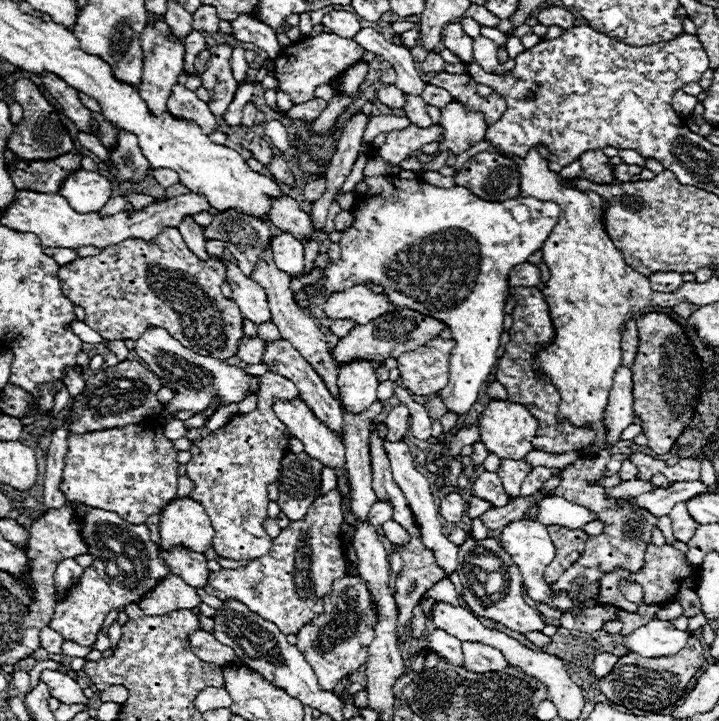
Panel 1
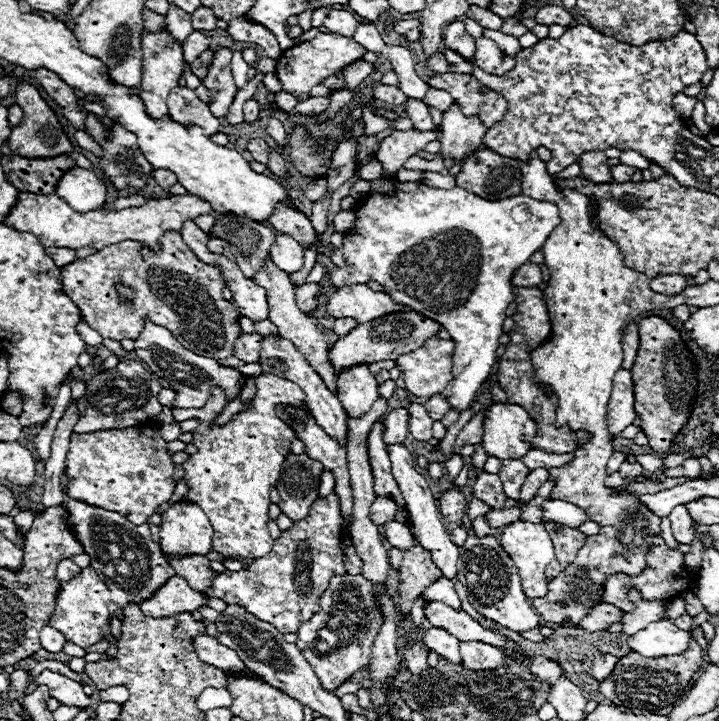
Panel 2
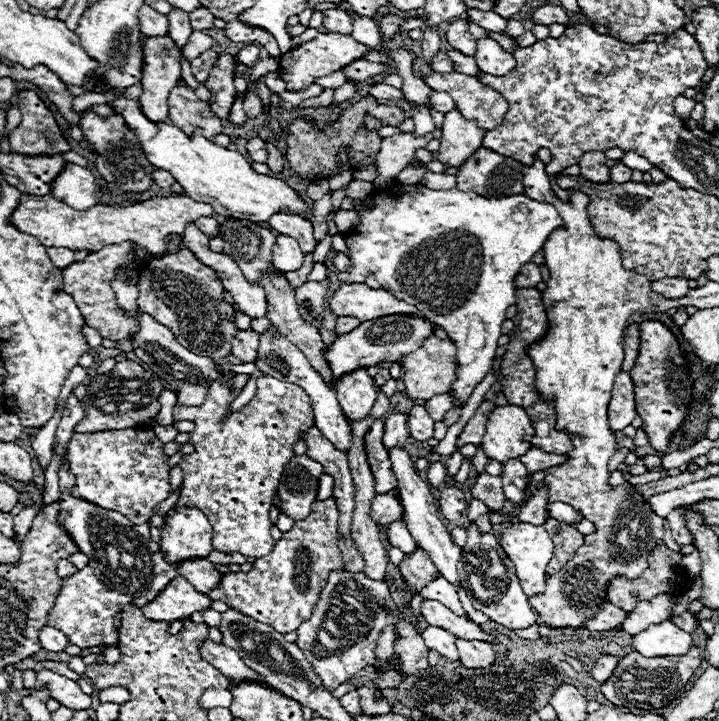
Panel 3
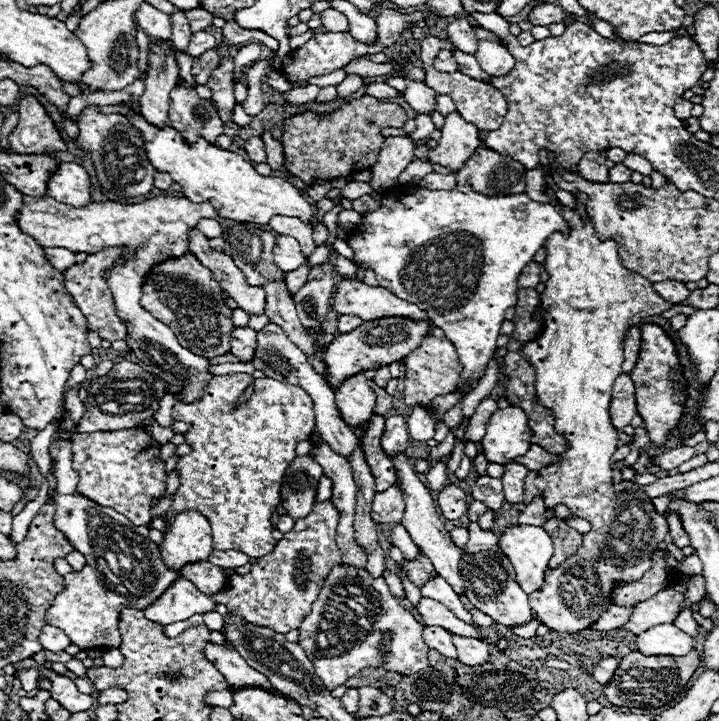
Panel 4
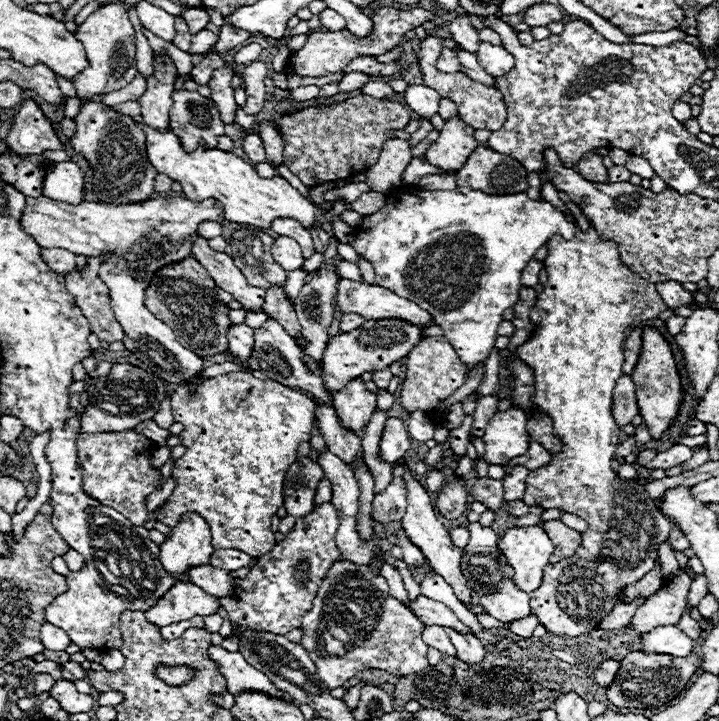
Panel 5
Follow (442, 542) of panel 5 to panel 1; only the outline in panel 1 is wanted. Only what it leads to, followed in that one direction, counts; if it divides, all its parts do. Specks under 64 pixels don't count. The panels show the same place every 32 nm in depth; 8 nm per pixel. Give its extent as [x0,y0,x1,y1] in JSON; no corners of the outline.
[372,422,458,576]

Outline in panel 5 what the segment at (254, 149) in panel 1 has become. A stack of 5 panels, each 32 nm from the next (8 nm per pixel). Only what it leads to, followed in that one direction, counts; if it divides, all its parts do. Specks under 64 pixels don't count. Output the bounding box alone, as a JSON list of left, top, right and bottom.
[244,134,266,164]

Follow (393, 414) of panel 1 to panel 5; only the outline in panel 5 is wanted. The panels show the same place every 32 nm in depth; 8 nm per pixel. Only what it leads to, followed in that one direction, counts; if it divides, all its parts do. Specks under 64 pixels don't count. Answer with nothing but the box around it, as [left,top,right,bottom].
[380,418,410,464]

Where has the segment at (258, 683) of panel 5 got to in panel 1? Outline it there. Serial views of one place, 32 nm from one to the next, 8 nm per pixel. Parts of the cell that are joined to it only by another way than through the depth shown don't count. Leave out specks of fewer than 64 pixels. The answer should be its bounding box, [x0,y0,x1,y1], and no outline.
[190,630,238,666]

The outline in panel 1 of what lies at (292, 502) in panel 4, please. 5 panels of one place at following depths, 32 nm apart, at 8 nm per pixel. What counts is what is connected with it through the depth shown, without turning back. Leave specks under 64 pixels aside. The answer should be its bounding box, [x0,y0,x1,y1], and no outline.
[276,452,322,518]

